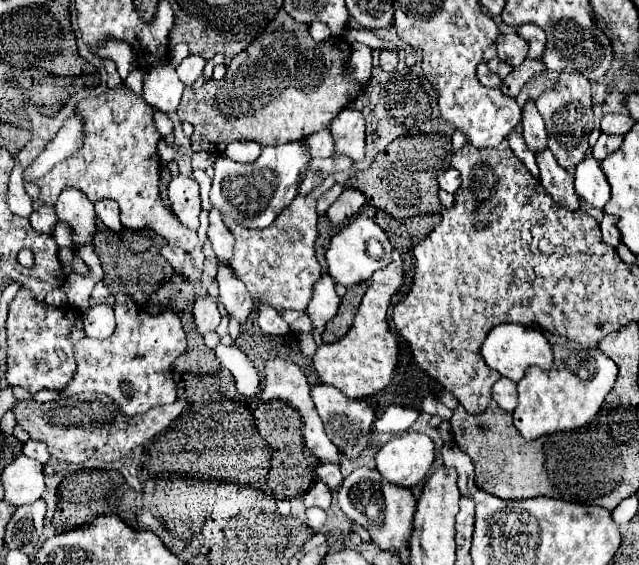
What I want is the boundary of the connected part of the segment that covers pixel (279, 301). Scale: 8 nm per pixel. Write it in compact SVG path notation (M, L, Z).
M328 176L316 190L306 196L298 196L282 214L264 230L250 230L236 226L232 218L224 218L224 224L234 234L234 256L228 262L238 280L242 280L254 300L254 308L260 304L272 306L278 314L286 310L304 310L312 300L314 284L320 280L322 268L316 260L314 242L318 236L316 224L316 200L336 184L334 176Z

